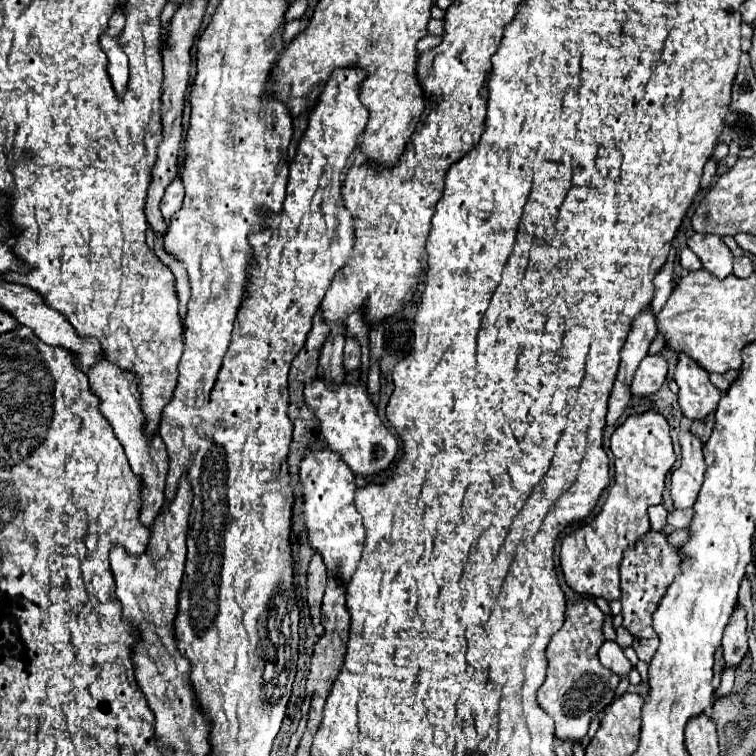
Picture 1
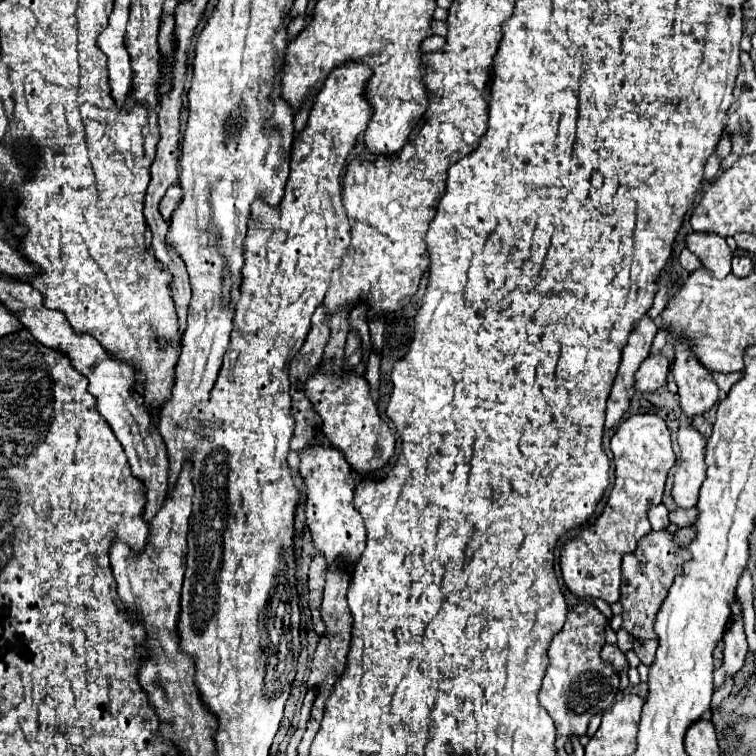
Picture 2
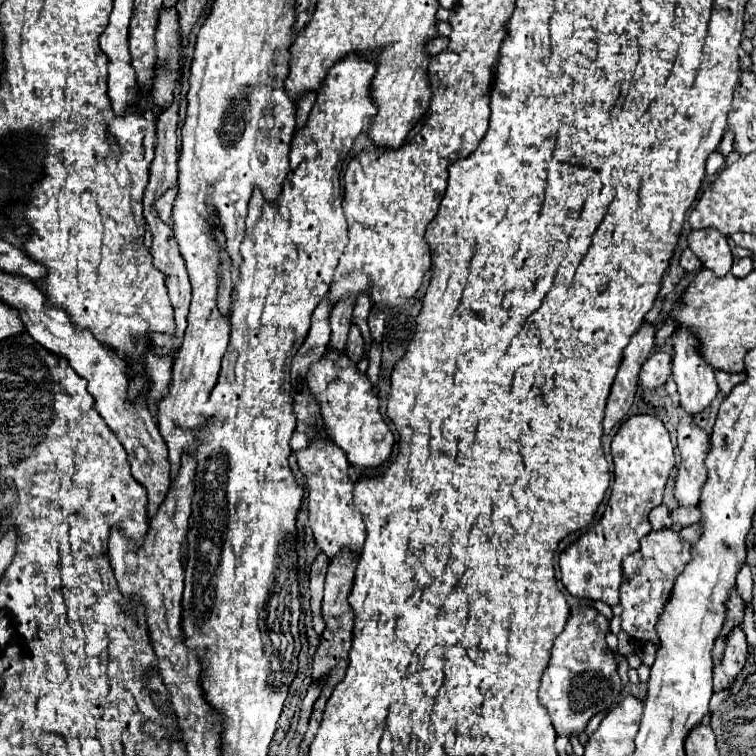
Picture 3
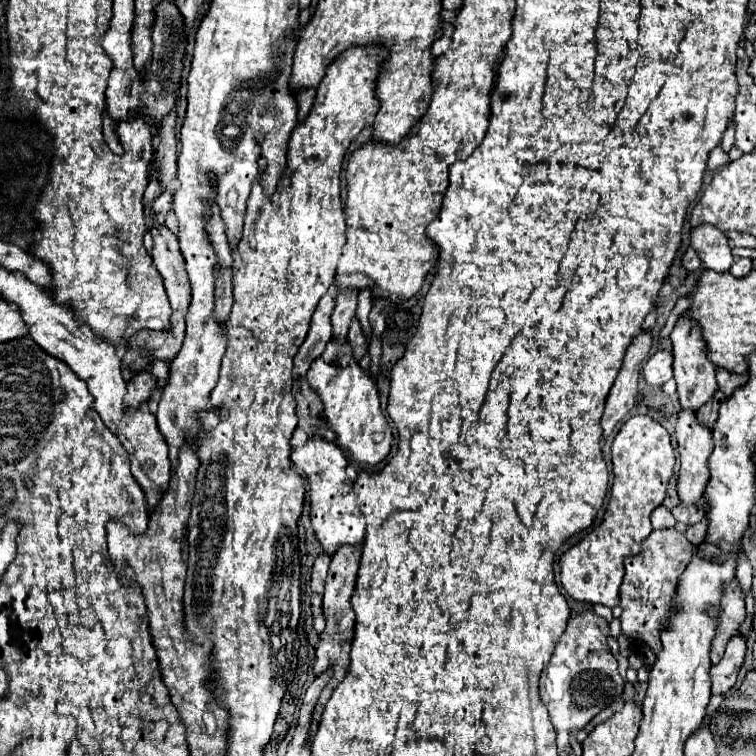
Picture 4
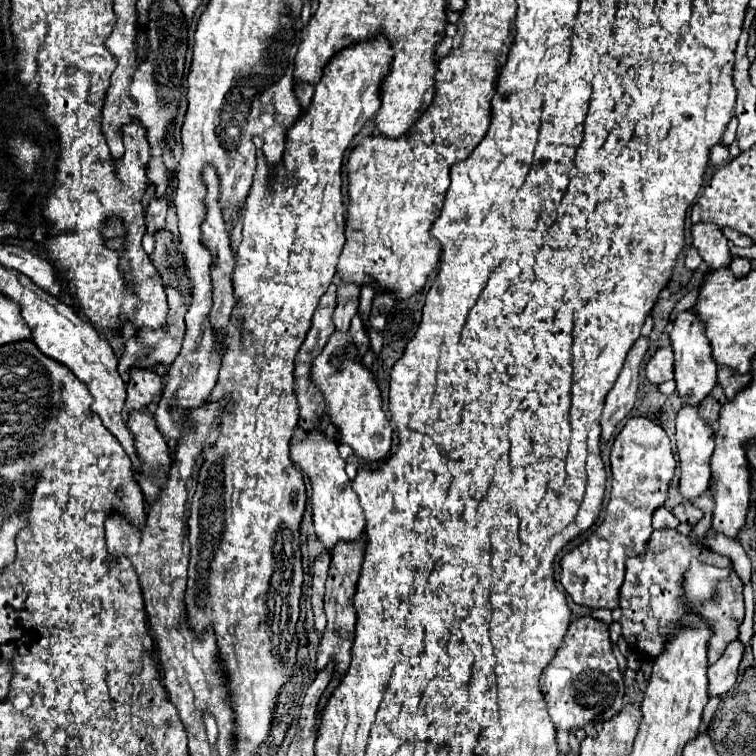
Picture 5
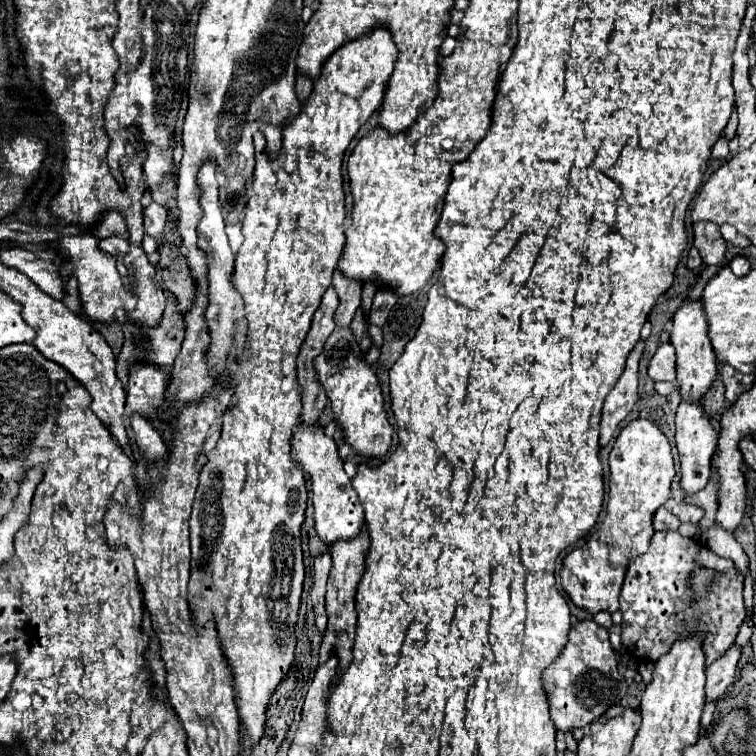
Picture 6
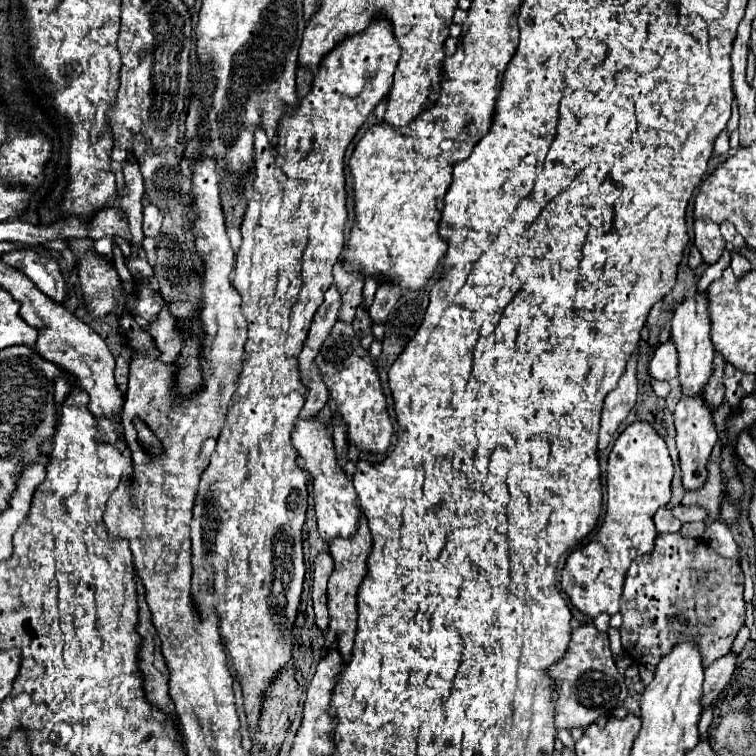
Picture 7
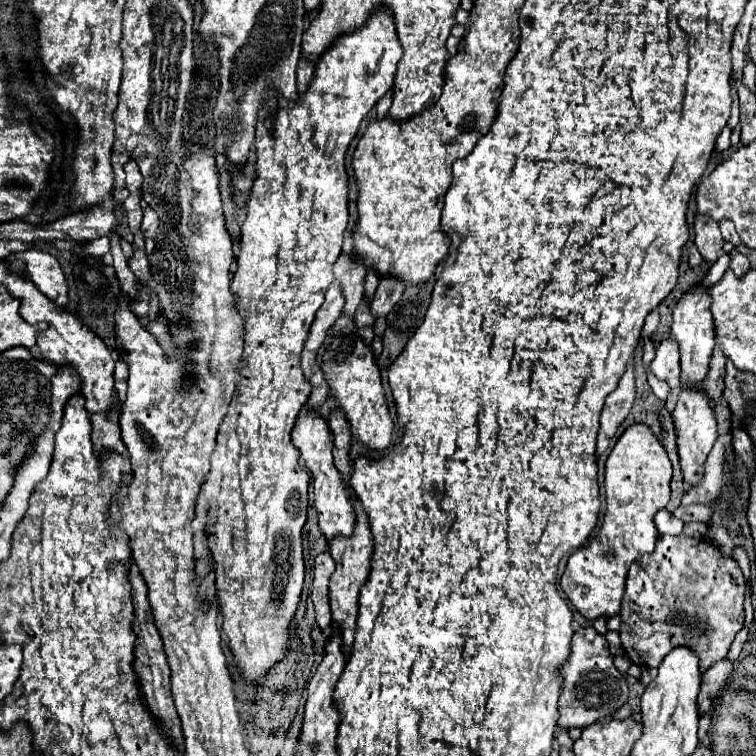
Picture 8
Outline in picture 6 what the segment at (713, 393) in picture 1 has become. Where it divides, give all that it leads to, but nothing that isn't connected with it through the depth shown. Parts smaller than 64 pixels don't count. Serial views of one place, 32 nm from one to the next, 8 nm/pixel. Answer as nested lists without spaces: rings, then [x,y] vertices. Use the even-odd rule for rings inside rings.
[[[692,302],[688,306],[682,306],[672,320],[672,332],[670,332],[670,342],[676,348],[676,380],[678,380],[678,390],[682,400],[686,402],[700,402],[702,396],[710,390],[712,382],[716,380],[718,364],[716,356],[712,350],[712,344],[708,340],[706,332],[706,320],[702,314],[702,304]]]

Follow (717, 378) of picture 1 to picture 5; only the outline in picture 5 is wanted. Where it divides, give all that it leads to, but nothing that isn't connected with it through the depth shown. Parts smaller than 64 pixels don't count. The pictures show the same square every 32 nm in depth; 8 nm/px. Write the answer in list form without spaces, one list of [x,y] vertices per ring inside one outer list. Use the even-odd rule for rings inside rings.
[[[718,368],[718,384],[724,388],[724,394],[728,400],[734,398],[738,390],[742,390],[750,382],[750,374],[738,374],[730,368]]]

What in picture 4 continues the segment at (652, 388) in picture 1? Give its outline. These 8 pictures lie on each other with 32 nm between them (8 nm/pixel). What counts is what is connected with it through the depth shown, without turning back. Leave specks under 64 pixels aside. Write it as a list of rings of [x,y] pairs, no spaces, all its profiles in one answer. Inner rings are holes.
[[[666,350],[656,352],[644,364],[642,376],[644,376],[644,382],[648,386],[662,386],[664,382],[668,382],[672,378],[672,354]]]

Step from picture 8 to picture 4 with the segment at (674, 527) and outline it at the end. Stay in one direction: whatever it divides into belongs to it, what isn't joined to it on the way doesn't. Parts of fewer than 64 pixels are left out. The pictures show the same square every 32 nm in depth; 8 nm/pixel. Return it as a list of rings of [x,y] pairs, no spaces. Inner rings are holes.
[[[662,504],[662,506],[658,506],[654,512],[652,512],[652,528],[672,528],[674,524],[676,524],[676,520],[672,518],[672,514],[670,514],[670,510]]]

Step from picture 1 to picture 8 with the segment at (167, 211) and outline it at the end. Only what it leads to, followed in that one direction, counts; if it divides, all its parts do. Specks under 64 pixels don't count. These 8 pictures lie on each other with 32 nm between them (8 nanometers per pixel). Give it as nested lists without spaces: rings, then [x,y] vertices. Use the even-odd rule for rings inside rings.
[[[146,206],[144,208],[144,220],[142,220],[142,234],[146,238],[154,238],[158,234],[158,228],[160,228],[160,216],[156,214],[154,208]]]

